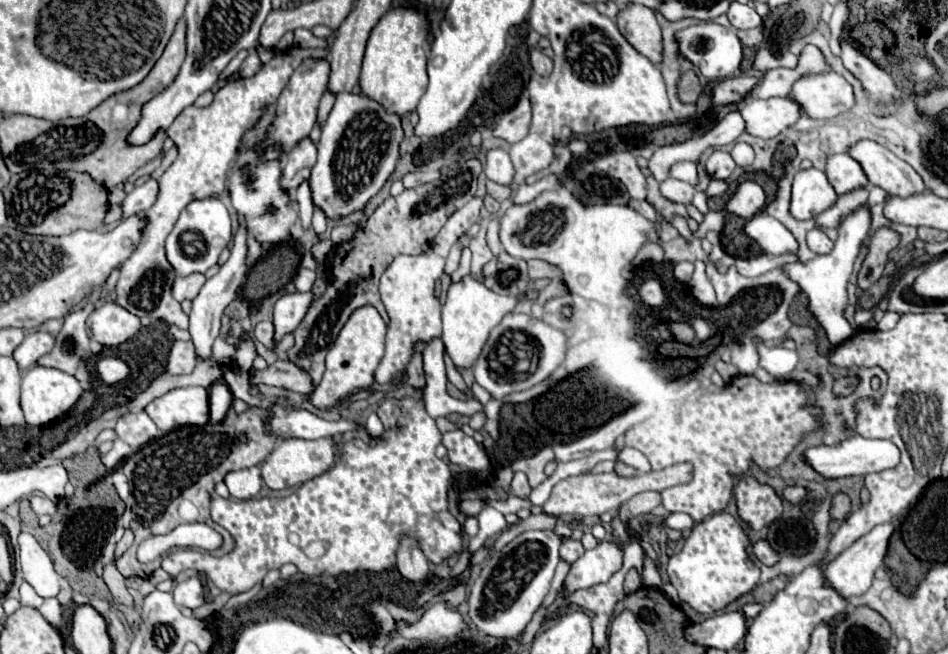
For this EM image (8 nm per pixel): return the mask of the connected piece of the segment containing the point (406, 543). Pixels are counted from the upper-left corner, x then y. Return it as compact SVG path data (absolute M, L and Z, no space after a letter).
M404 539L398 549L398 571L406 581L422 583L428 577L428 561L424 553L416 549L416 543L412 539Z

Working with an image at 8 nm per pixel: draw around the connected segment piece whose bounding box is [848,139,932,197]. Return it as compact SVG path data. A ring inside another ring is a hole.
M864 139L856 143L848 153L862 165L870 183L884 189L888 195L910 197L932 193L924 185L924 179L912 169L912 165L898 159L892 151L878 145L876 141Z

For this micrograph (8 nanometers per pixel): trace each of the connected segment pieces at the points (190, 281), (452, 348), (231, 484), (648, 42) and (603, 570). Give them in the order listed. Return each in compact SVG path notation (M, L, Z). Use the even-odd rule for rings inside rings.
M192 273L192 275L186 275L186 277L178 277L174 281L174 287L172 287L174 298L176 301L184 301L184 299L192 301L198 295L198 291L202 289L205 281L206 277L202 273Z
M464 277L460 283L450 285L448 289L448 299L442 307L442 341L446 347L446 353L454 361L458 369L468 369L476 363L480 349L484 347L488 333L500 323L504 313L514 311L518 297L504 297L498 293L492 293L484 287L480 279L474 277Z
M260 465L240 471L228 471L224 477L224 483L230 491L230 497L234 499L252 499L262 489L262 477L260 477Z
M632 3L620 11L618 29L626 41L652 63L662 63L662 31L656 21L656 15L650 7Z
M600 541L594 549L588 549L578 561L572 563L564 585L568 591L586 589L598 583L606 583L620 567L624 549L614 541Z

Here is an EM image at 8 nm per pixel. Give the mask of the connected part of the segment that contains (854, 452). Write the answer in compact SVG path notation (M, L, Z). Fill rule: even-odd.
M854 435L852 439L840 443L838 447L824 447L824 445L812 447L806 451L806 459L824 477L838 479L838 477L848 477L848 475L868 475L868 473L894 469L900 463L900 451L888 439L866 439L866 437Z

